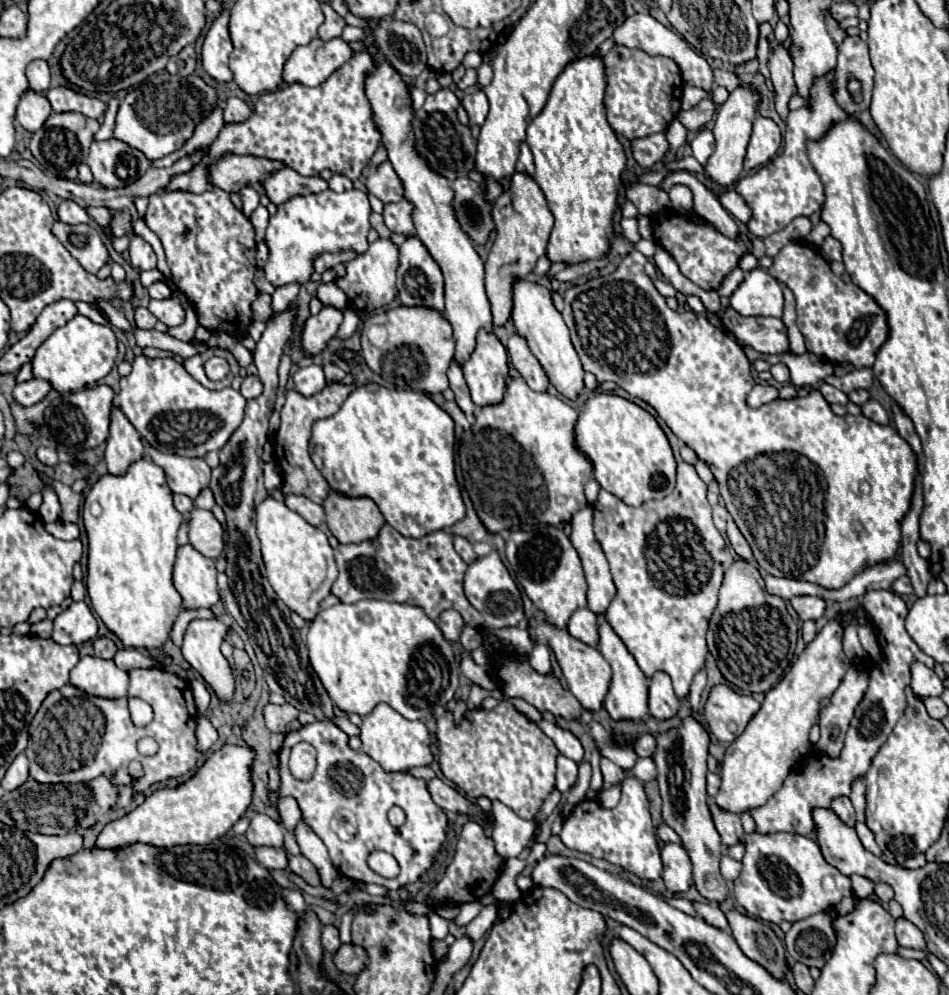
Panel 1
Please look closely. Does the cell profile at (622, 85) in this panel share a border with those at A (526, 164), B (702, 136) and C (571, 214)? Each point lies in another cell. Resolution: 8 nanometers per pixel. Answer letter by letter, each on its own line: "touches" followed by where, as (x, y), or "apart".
A: apart
B: apart
C: touches (604, 104)

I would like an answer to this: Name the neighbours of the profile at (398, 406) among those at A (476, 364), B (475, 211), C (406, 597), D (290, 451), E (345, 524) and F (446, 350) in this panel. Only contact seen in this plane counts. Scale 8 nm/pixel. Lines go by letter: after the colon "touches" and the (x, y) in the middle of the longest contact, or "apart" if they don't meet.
A: apart
B: apart
C: touches (413, 537)
D: touches (309, 439)
E: touches (361, 497)
F: touches (410, 389)

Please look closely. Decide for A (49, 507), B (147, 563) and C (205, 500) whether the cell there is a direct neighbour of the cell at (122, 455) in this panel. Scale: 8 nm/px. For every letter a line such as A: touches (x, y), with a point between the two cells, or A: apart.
A: apart
B: touches (127, 469)
C: apart

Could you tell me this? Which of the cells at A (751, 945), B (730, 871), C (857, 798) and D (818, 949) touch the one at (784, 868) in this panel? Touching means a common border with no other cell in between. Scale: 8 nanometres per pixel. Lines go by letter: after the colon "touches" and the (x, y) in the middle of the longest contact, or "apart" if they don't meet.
A: touches (757, 918)
B: touches (738, 874)
C: apart
D: touches (812, 915)

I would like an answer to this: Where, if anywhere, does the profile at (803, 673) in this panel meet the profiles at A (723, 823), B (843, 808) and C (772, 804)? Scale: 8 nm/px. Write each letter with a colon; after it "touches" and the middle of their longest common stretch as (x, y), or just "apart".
A: touches (724, 809)
B: apart
C: touches (782, 783)

